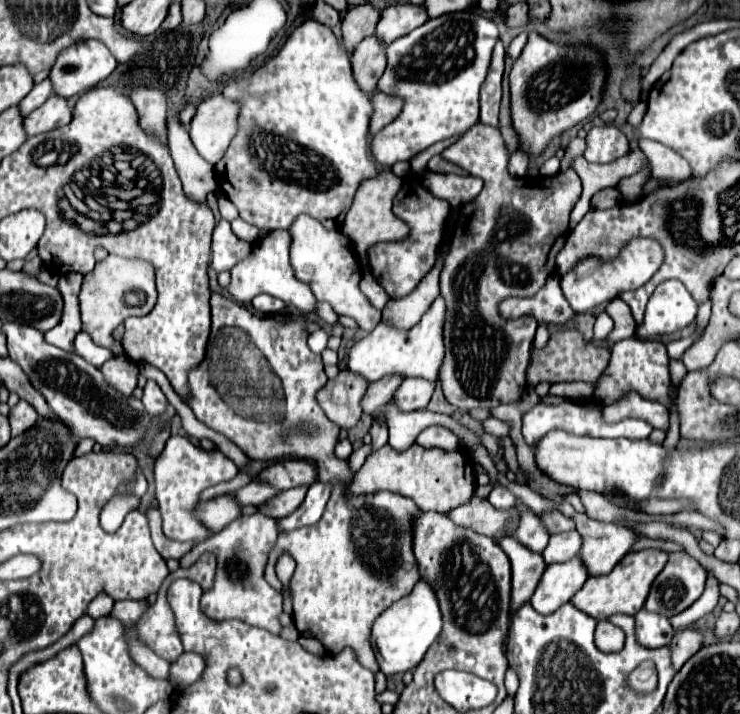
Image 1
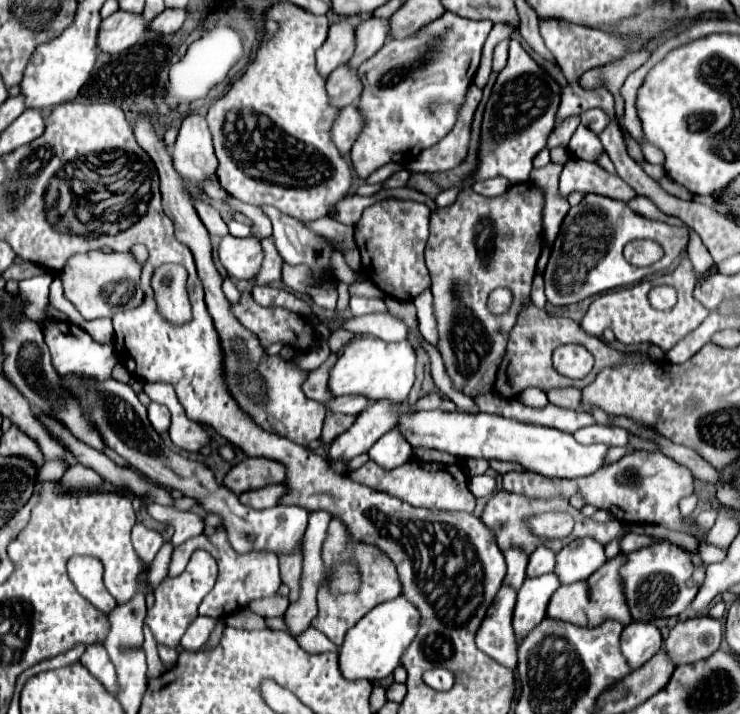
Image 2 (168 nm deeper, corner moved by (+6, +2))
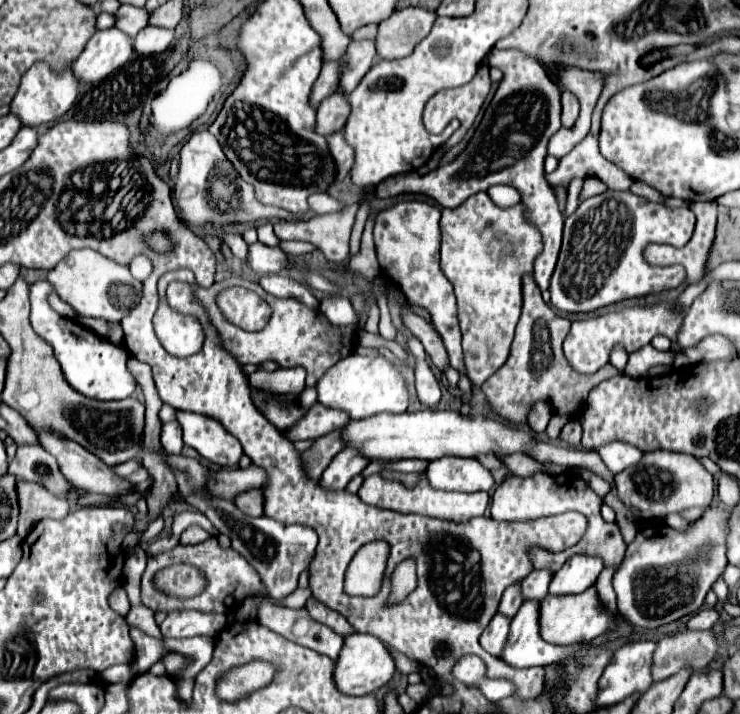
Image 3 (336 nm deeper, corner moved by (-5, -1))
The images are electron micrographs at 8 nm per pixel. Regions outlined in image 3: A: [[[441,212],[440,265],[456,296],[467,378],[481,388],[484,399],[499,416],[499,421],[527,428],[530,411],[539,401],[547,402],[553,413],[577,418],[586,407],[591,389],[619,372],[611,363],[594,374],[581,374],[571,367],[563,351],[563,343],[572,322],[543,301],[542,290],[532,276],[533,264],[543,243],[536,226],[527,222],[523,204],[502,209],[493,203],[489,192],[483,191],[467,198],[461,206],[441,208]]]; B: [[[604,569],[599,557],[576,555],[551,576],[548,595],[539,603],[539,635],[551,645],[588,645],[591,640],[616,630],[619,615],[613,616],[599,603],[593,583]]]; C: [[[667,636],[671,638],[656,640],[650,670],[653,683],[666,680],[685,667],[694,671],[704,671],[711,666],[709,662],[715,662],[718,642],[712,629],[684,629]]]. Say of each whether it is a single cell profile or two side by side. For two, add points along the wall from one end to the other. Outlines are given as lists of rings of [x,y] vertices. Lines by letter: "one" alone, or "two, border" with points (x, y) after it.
A: two, border (531, 274), (526, 273), (521, 279), (521, 311), (507, 358), (480, 386)
B: two, border (592, 586), (575, 594), (548, 595)
C: one

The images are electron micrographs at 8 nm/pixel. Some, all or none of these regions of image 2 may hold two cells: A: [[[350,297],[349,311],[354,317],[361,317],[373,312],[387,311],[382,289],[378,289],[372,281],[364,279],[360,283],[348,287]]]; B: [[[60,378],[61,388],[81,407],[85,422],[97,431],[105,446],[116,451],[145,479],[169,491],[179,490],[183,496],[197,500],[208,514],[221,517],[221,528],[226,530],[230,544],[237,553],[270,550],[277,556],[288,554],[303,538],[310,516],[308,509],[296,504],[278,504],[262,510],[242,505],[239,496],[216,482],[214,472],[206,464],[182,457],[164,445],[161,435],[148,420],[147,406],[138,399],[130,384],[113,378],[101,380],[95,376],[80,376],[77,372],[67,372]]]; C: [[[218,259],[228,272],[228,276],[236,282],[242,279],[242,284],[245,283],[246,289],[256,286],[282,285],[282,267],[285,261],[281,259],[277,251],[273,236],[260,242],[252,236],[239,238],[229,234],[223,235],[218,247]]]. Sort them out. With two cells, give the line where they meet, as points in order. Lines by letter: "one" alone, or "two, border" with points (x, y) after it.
A: two, border (351, 296), (357, 294), (359, 296), (382, 298)
B: one
C: two, border (261, 242), (262, 259), (259, 269), (245, 283)

